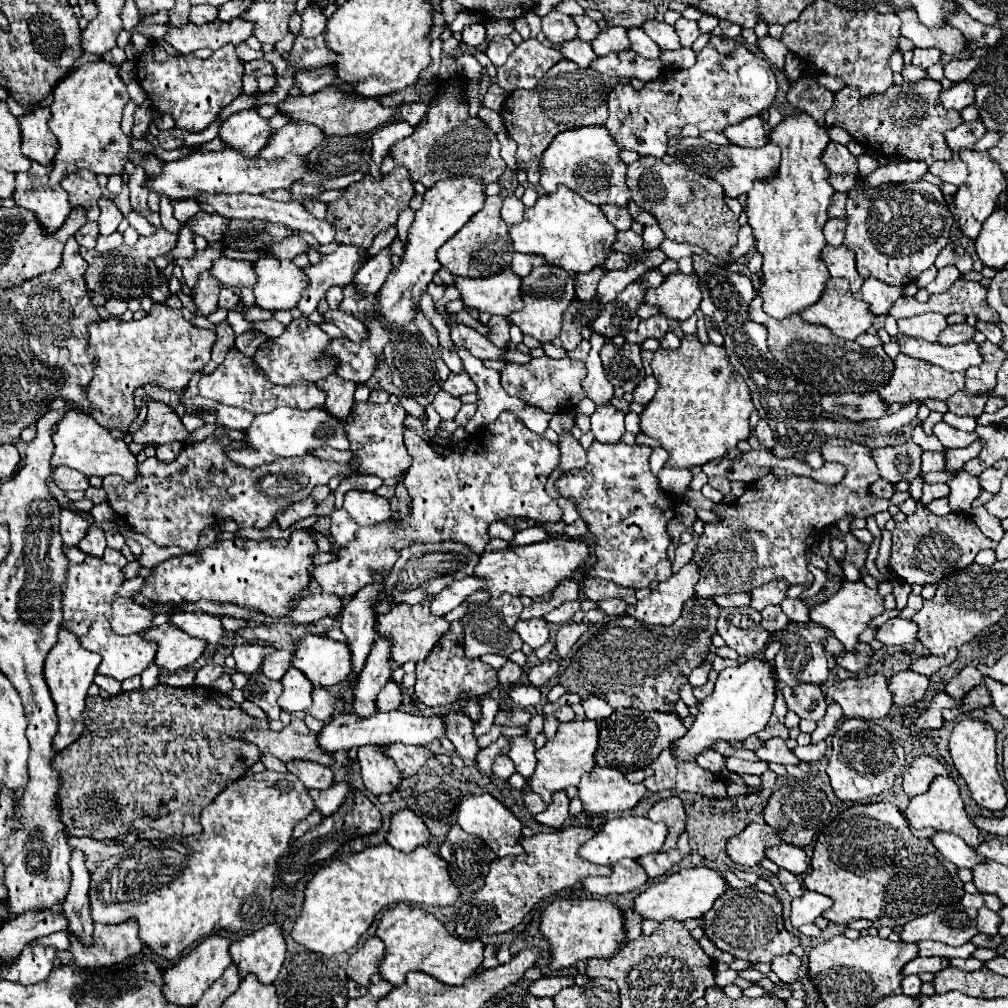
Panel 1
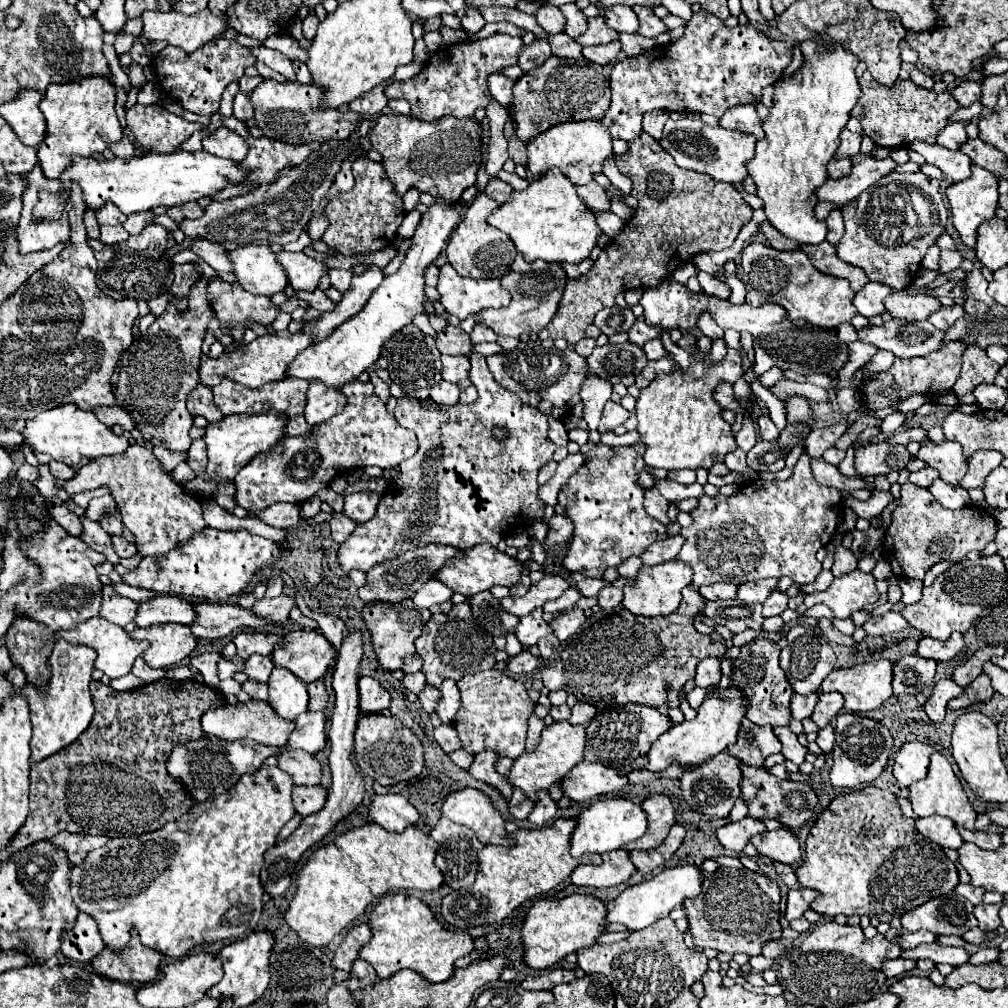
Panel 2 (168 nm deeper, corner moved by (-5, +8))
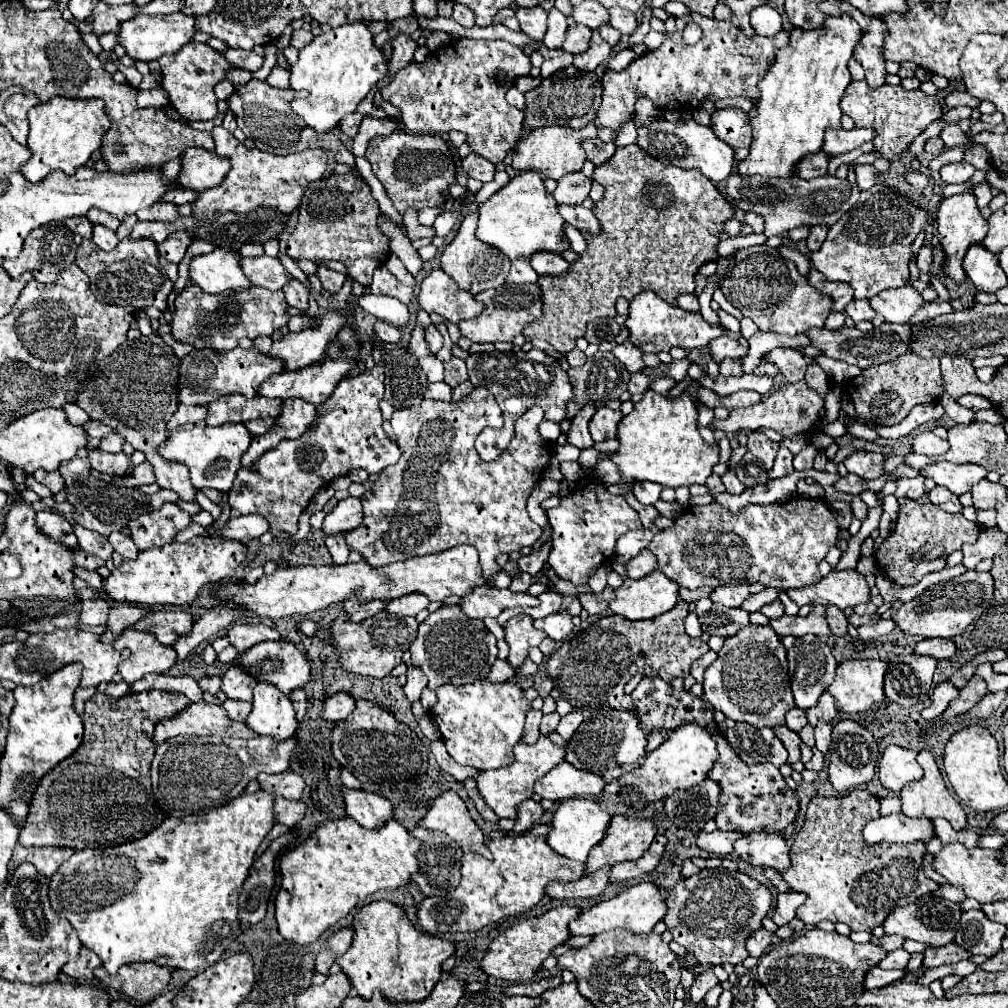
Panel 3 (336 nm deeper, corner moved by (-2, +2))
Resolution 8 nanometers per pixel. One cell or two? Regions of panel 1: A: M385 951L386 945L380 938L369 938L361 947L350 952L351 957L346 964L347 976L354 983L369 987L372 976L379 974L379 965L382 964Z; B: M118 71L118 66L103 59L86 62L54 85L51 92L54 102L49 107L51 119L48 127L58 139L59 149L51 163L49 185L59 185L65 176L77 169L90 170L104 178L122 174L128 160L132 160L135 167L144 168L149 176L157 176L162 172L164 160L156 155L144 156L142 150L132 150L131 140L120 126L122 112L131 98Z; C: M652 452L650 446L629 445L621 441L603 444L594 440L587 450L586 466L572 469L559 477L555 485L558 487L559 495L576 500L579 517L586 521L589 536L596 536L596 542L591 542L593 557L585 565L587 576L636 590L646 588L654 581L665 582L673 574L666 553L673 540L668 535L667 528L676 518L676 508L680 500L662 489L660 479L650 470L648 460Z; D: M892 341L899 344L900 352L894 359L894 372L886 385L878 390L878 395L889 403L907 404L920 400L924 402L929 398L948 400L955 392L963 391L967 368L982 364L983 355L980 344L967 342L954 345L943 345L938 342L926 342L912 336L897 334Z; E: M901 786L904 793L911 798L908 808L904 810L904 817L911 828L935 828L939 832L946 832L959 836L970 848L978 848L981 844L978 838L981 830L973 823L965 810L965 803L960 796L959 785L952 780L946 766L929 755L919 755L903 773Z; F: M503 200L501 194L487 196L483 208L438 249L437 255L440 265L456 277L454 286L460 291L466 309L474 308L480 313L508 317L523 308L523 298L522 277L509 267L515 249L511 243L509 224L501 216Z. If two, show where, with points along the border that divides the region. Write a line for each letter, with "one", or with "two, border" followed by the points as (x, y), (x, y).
A: one
B: one
C: one
D: two, border (901, 353), (934, 363), (949, 371), (960, 371), (962, 373)
E: two, border (949, 777), (938, 775), (925, 791), (914, 795), (911, 799)
F: two, border (508, 267), (495, 274), (486, 275), (481, 278), (471, 278), (469, 276), (456, 277)

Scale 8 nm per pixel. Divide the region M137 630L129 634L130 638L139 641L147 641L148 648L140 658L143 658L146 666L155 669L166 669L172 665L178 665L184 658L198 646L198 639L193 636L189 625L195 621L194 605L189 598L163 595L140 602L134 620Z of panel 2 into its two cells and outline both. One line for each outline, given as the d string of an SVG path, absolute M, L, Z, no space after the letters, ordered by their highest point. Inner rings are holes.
M163 595L140 602L134 620L139 627L175 623L191 625L195 621L194 605L189 598Z
M165 623L138 627L129 634L130 638L147 641L148 648L140 658L146 666L166 669L178 665L198 646L198 639L193 636L189 625Z

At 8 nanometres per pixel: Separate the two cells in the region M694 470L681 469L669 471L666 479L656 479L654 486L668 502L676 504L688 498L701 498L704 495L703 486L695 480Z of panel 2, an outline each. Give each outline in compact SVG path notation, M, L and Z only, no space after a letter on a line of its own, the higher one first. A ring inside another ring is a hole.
M681 469L679 471L669 471L666 479L672 482L677 482L678 484L689 485L696 482L695 471L688 469Z
M656 479L654 483L655 488L661 492L668 502L676 504L688 498L701 498L704 495L703 486L697 482L689 485L678 484L667 479Z

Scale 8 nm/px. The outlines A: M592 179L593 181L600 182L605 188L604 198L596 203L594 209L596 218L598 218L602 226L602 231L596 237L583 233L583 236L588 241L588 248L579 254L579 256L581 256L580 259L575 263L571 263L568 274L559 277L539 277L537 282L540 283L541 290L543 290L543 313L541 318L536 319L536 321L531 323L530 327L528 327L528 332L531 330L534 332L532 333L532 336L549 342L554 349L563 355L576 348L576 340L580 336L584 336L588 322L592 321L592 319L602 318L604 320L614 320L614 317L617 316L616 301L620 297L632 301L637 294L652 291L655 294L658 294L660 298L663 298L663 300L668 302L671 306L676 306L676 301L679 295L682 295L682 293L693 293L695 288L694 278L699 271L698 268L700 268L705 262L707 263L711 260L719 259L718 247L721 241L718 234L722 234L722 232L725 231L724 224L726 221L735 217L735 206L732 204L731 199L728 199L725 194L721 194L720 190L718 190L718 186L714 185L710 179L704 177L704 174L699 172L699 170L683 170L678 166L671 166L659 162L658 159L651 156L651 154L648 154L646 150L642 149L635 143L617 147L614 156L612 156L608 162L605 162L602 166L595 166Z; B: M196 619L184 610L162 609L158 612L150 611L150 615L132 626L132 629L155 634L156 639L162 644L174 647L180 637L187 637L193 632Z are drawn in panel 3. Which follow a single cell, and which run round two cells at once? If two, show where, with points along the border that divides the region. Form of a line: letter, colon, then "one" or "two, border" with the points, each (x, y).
A: one
B: one

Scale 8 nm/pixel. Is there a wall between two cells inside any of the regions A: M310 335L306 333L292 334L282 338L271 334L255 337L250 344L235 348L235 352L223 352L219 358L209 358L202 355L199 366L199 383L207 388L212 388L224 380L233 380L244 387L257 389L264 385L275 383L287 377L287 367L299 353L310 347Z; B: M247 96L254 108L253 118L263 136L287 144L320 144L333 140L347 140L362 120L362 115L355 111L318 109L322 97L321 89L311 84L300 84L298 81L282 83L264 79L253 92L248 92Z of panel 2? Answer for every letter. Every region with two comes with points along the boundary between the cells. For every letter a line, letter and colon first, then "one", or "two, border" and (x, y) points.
A: one
B: one

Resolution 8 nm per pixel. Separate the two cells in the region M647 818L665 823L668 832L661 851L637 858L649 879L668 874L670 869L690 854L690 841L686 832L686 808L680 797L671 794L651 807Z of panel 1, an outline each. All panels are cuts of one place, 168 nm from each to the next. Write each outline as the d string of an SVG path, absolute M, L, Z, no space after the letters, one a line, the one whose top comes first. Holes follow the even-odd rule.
M671 794L670 797L657 801L648 811L647 818L654 822L665 823L668 827L661 852L674 850L678 847L679 837L686 831L687 819L686 808L680 797Z
M686 831L679 837L678 847L666 852L658 851L637 858L638 863L644 867L649 879L659 878L668 874L670 869L690 854L690 841Z

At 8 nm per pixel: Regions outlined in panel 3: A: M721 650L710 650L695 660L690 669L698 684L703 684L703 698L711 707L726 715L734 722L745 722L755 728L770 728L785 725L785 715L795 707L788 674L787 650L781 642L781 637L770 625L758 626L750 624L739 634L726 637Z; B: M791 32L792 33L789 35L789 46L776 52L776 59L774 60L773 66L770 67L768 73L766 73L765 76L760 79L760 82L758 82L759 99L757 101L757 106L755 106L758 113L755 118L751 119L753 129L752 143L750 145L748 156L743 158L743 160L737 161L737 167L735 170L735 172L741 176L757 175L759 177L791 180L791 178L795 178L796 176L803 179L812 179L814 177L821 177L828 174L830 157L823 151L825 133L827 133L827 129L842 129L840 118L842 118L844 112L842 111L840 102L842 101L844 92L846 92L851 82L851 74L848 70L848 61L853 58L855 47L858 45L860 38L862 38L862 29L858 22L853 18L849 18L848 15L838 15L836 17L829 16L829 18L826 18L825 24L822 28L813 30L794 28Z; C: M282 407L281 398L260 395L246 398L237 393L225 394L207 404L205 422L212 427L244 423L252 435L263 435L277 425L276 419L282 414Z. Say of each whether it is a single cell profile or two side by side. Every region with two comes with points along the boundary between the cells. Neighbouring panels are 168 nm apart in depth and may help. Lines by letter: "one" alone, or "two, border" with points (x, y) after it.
A: two, border (718, 652), (715, 661), (703, 673), (703, 683)
B: two, border (822, 150), (806, 156), (795, 167), (796, 175)
C: two, border (275, 420), (268, 416), (243, 422)

